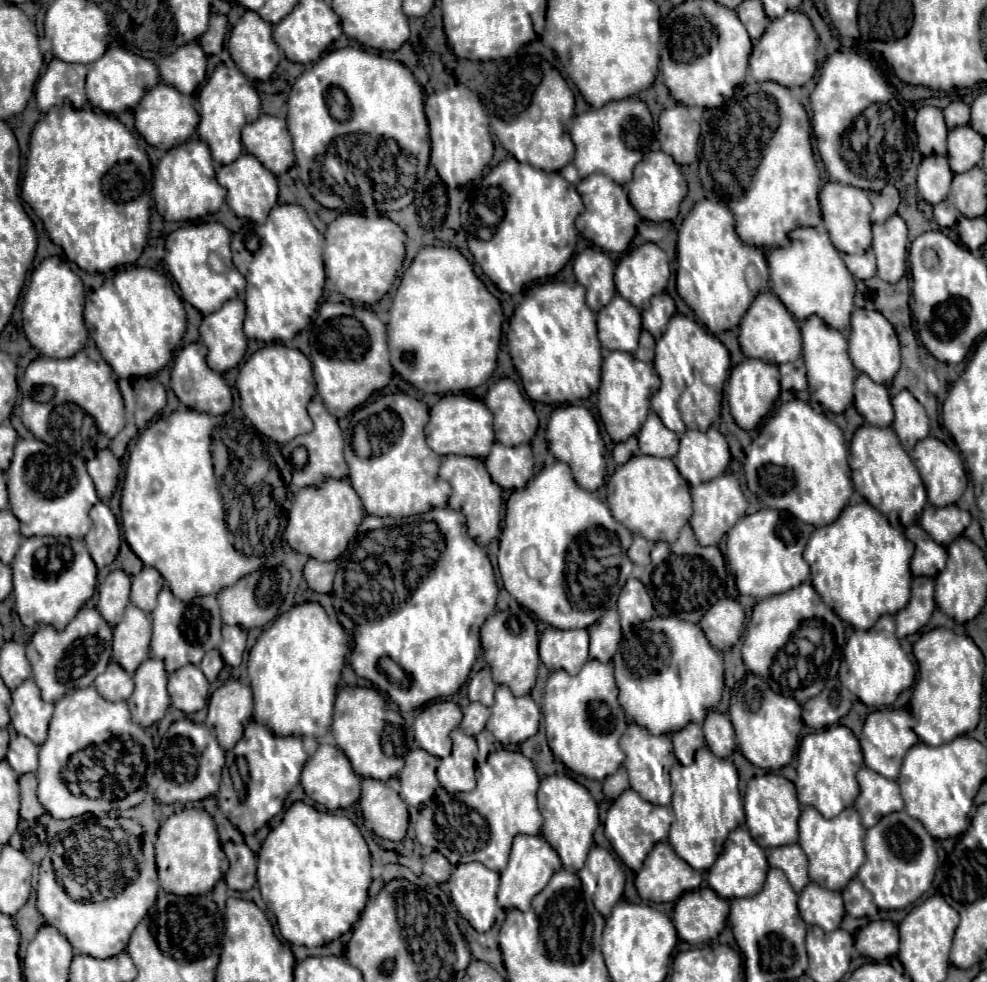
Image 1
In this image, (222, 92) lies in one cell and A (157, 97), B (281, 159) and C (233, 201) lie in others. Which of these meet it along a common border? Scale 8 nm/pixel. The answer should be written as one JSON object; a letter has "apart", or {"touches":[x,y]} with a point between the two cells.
{"A":{"touches":[198,120]},"B":{"touches":[243,128]},"C":{"touches":[230,162]}}

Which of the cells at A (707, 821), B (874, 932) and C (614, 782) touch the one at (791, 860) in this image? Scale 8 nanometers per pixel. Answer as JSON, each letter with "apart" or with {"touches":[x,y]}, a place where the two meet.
{"A":"apart","B":"apart","C":"apart"}

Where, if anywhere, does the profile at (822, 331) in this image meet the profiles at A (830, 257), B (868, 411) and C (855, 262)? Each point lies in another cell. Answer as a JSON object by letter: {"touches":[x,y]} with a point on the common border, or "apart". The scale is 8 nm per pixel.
{"A":{"touches":[824,321]},"B":{"touches":[854,388]},"C":"apart"}

